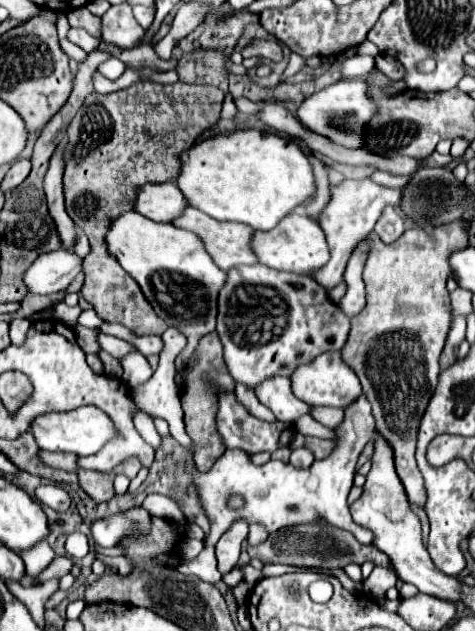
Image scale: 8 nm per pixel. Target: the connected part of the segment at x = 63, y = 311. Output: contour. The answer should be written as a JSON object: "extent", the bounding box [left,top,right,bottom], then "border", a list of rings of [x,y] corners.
{"extent":[56,301,82,323],"border":[[[62,301],[62,303],[56,305],[56,319],[62,321],[62,323],[72,323],[72,321],[78,319],[80,311],[82,311],[82,309],[80,309],[78,305],[76,305],[76,307],[68,307],[68,305]]]}

